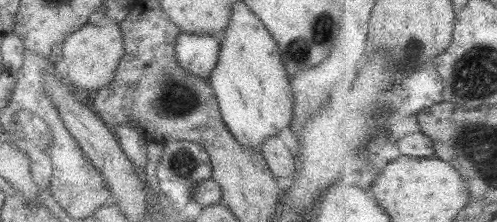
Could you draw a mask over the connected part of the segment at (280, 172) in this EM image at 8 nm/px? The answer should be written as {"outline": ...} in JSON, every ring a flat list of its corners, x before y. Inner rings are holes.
{"outline":[[271,136,263,141,261,154,264,156,267,168,271,171,274,179,292,178,295,174,294,156,289,148,278,136]]}

